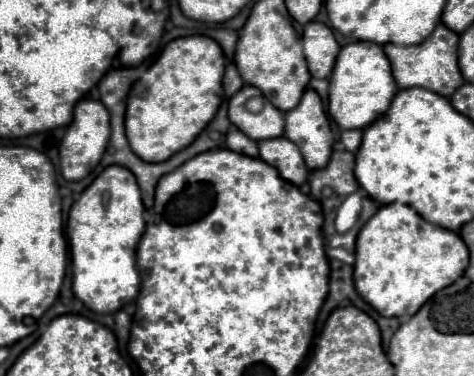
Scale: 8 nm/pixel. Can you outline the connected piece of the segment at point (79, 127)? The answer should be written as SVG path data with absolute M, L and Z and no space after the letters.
M80 100L74 108L74 120L68 126L62 144L60 144L60 170L66 180L82 180L98 166L106 144L110 138L110 116L102 102L98 100Z

